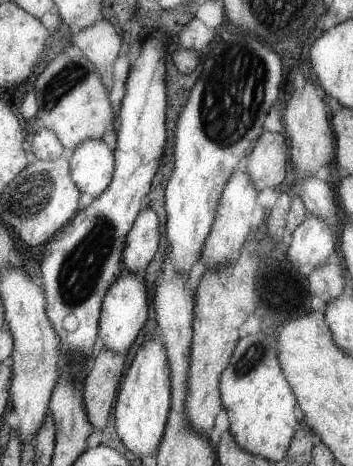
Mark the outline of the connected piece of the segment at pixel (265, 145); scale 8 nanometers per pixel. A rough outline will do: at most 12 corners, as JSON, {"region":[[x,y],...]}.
{"region":[[265,130],[243,168],[256,188],[286,178],[286,140]]}

